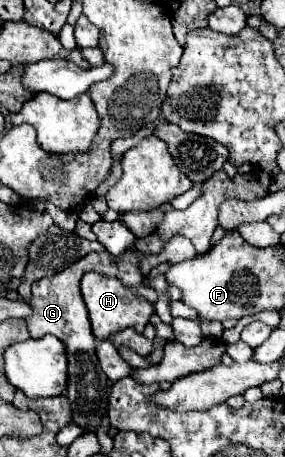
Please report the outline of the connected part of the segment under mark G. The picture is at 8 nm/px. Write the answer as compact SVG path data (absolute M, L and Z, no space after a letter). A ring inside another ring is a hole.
M108 251L100 253L88 253L86 257L78 259L64 271L60 271L54 277L40 279L32 285L32 299L28 305L32 307L32 313L26 317L26 325L30 331L30 337L44 337L54 335L62 339L62 343L68 349L68 389L66 397L72 403L72 421L74 423L100 423L106 407L108 407L108 395L110 387L106 385L106 375L100 369L98 357L96 357L96 337L92 335L88 309L84 305L82 293L80 293L80 279L84 273L104 273L108 277L120 279L124 285L140 285L142 273L140 273L140 261L132 253L124 253L118 261Z

